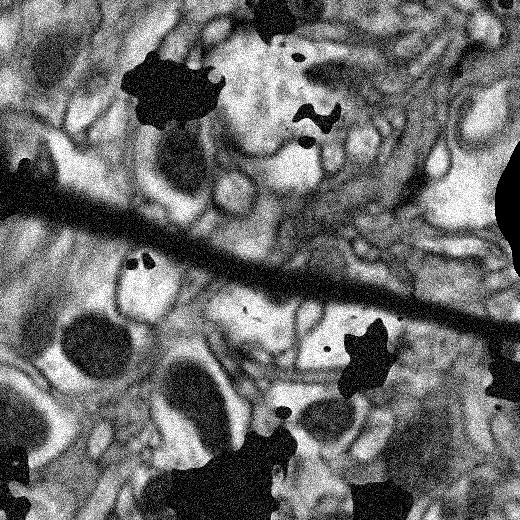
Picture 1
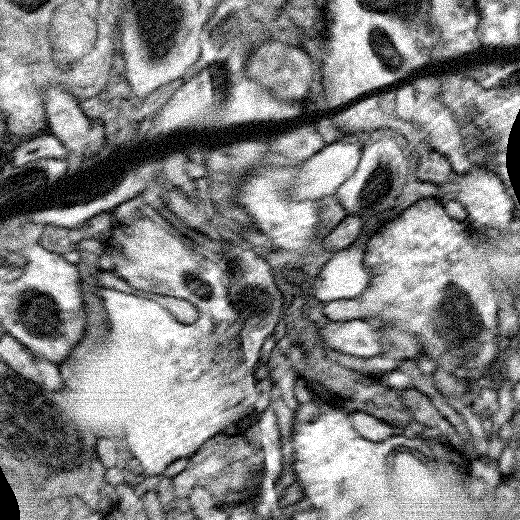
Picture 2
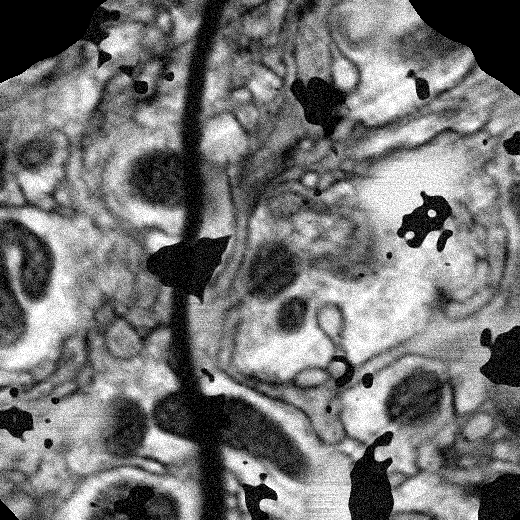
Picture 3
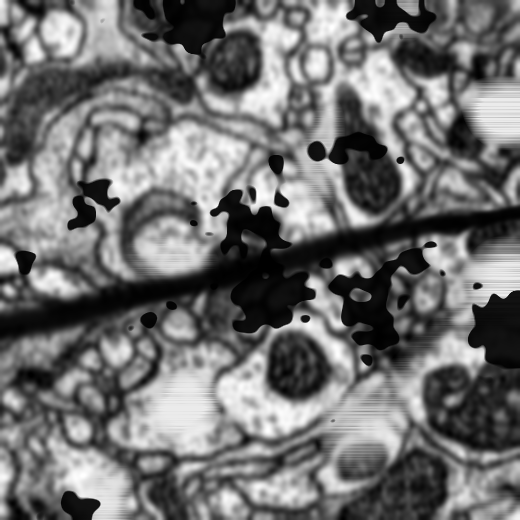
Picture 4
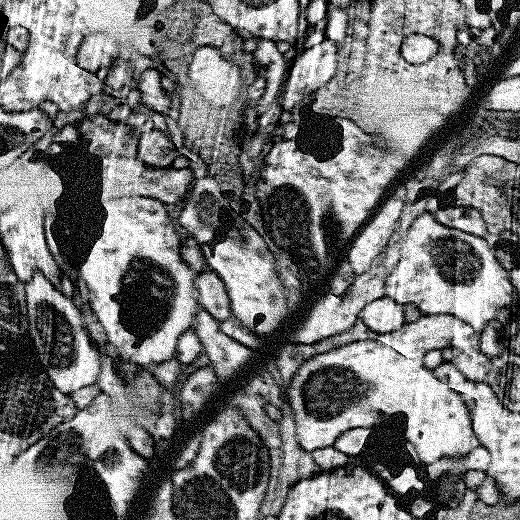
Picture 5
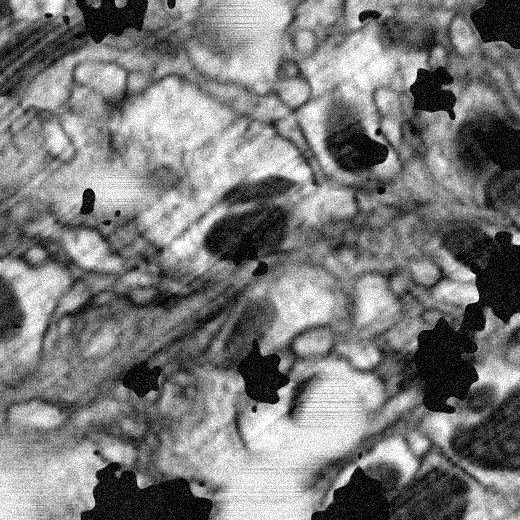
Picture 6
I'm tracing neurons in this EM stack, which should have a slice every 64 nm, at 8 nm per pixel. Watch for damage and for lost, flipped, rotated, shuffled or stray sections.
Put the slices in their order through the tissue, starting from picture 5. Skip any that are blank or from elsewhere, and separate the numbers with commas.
5, 6, 4, 3, 1, 2

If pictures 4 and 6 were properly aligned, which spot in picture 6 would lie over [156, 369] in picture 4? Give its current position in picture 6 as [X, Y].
[186, 395]

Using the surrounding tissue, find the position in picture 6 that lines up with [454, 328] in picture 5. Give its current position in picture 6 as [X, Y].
[302, 28]

